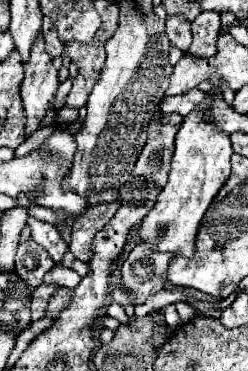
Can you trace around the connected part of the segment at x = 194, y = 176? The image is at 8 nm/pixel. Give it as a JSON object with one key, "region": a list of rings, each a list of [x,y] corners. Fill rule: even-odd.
{"region":[[[199,104],[181,124],[175,140],[175,154],[171,160],[169,170],[169,182],[159,192],[155,208],[145,216],[141,228],[139,228],[139,240],[157,242],[157,248],[163,248],[167,252],[173,252],[175,256],[193,256],[197,228],[201,224],[201,216],[217,196],[217,192],[223,188],[223,184],[229,180],[231,172],[231,140],[229,134],[213,126],[205,120],[205,112],[211,108],[211,104]],[[159,224],[167,224],[165,234],[159,232]]]}

